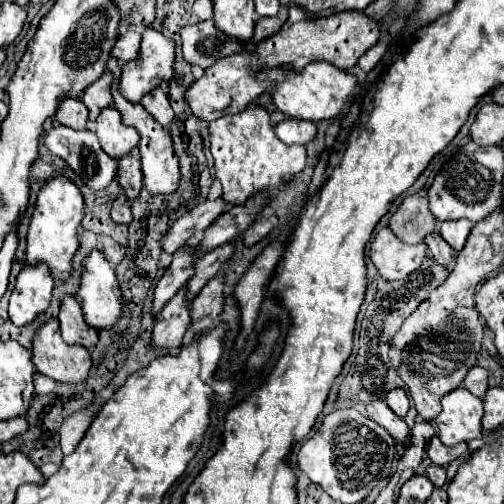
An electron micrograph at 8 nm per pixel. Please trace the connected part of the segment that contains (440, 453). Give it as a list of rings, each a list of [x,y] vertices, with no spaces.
[[[435,435],[435,437],[429,441],[429,445],[427,445],[427,457],[429,457],[429,461],[431,461],[433,465],[447,465],[447,463],[453,461],[451,449],[445,447],[445,445],[437,439],[437,435]]]

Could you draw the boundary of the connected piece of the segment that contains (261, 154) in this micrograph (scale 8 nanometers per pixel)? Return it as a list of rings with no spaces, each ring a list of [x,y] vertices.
[[[249,105],[241,113],[225,115],[209,123],[209,141],[215,161],[215,179],[223,185],[223,199],[233,205],[245,205],[247,199],[261,191],[275,191],[283,181],[303,171],[307,161],[301,145],[285,145],[277,139],[269,113],[257,105]]]

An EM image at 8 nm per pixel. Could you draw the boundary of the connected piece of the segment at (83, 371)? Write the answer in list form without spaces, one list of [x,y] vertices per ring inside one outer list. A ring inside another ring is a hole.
[[[49,319],[35,331],[31,361],[43,375],[65,383],[85,381],[93,367],[91,355],[85,347],[67,345],[61,339],[57,319]]]

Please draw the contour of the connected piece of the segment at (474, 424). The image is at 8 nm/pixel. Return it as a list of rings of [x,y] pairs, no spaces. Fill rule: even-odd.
[[[457,387],[441,403],[443,411],[435,417],[435,423],[439,427],[439,439],[445,445],[457,445],[483,435],[483,401],[479,397]]]

